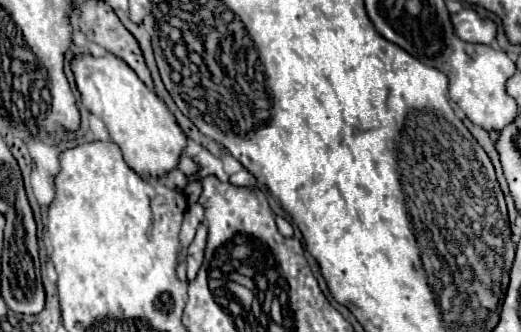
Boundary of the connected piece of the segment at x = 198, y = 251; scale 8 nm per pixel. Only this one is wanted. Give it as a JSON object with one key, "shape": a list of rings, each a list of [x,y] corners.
{"shape":[[[204,223],[198,225],[196,229],[196,237],[194,241],[190,243],[190,247],[186,249],[186,255],[188,255],[188,281],[194,281],[200,265],[202,265],[202,259],[204,259],[204,249],[206,249],[206,235],[208,235],[208,229]]]}

